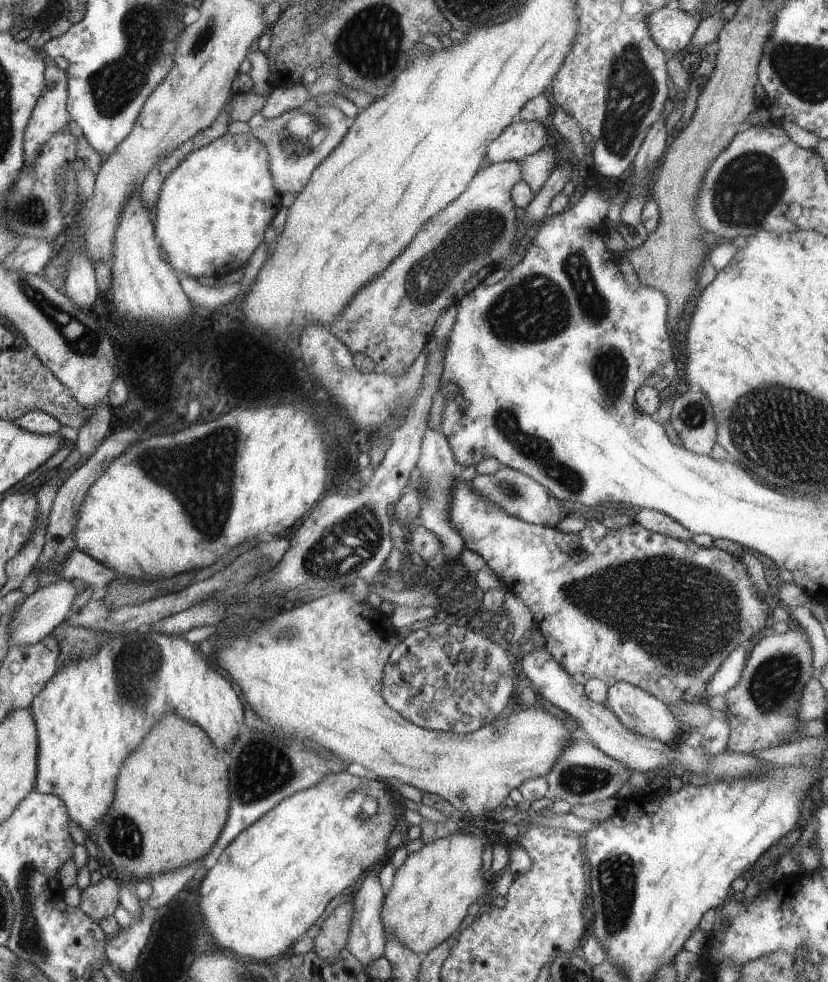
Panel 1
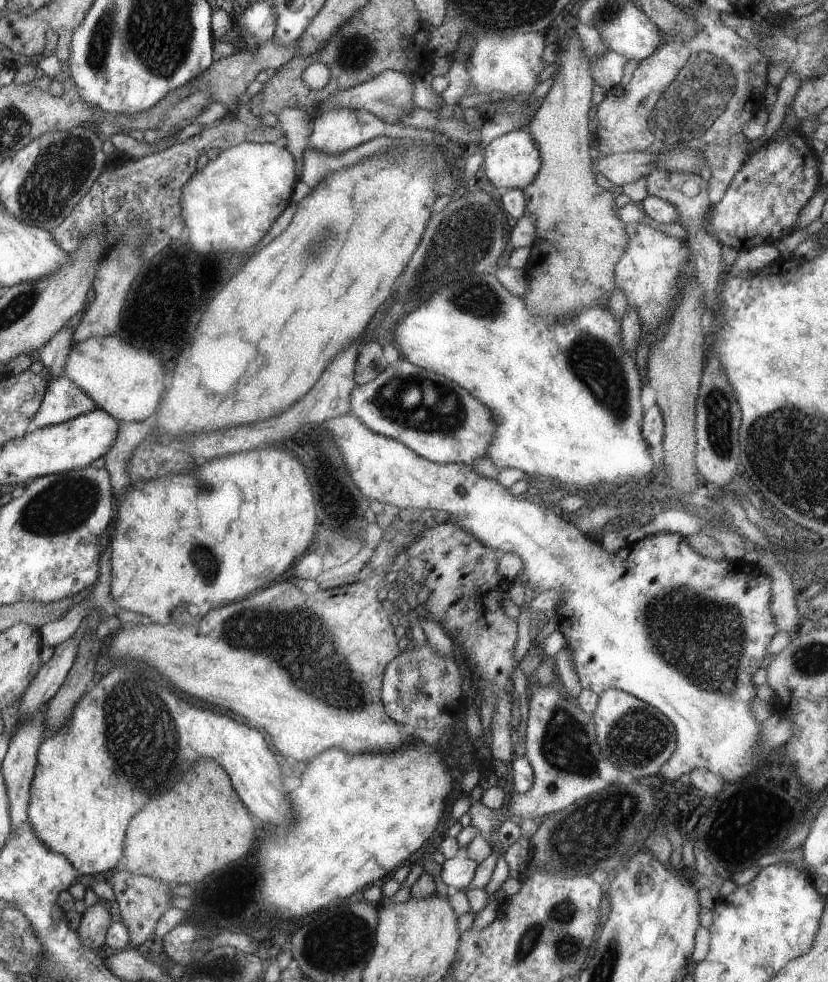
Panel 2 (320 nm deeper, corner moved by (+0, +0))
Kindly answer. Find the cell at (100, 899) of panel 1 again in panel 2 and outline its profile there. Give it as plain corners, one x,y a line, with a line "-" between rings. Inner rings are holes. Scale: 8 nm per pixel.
102,900
88,907
77,928
81,944
93,949
106,949
105,936
115,917
114,910

